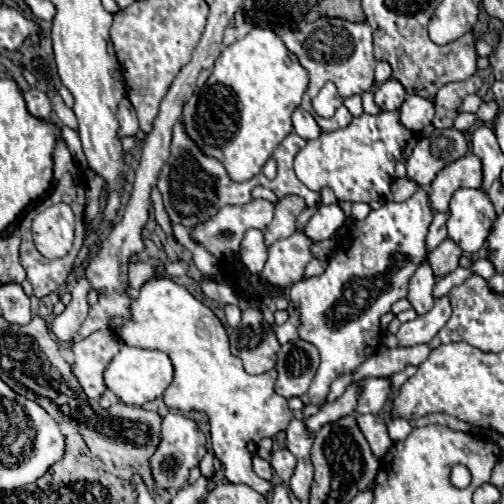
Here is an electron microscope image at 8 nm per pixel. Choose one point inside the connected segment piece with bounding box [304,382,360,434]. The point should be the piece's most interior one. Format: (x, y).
(331, 411)

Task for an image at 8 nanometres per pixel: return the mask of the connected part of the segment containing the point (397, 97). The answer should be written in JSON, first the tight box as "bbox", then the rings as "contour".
{"bbox":[374,78,408,112],"contour":[[[390,78],[390,80],[386,80],[384,84],[380,84],[380,86],[376,88],[374,96],[376,96],[376,104],[378,104],[384,112],[394,112],[394,110],[398,110],[398,108],[402,106],[402,102],[406,100],[408,94],[406,94],[404,86],[402,86],[398,80]]]}

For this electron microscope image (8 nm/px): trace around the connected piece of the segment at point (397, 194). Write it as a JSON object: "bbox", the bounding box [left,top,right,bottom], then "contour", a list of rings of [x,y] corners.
{"bbox":[390,178,420,202],"contour":[[[398,178],[392,184],[392,192],[390,192],[390,200],[394,202],[402,202],[408,200],[420,186],[416,186],[416,182],[412,182],[410,178]]]}

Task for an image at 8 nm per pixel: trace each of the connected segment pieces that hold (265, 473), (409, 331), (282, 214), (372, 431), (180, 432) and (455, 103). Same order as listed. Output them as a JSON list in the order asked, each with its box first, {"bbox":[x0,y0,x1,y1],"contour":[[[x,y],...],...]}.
[{"bbox":[252,456,272,480],"contour":[[[254,456],[252,458],[252,468],[254,472],[260,476],[260,478],[266,478],[266,480],[272,480],[272,466],[268,460],[260,458],[260,456]]]},{"bbox":[398,296,452,346],"contour":[[[448,296],[438,298],[434,308],[428,314],[416,316],[416,320],[400,326],[398,330],[400,346],[416,346],[424,342],[428,344],[438,334],[438,330],[448,322],[450,314],[452,314],[452,308],[450,308]]]},{"bbox":[264,196,306,246],"contour":[[[284,196],[276,202],[276,212],[274,212],[274,220],[272,224],[264,230],[264,242],[266,246],[272,246],[272,242],[288,238],[296,232],[294,220],[296,216],[306,208],[306,202],[300,196]]]},{"bbox":[356,414,392,456],"contour":[[[358,414],[356,416],[356,424],[360,426],[360,430],[366,436],[366,440],[372,444],[372,450],[374,450],[376,456],[384,456],[390,450],[392,440],[388,438],[386,426],[378,420],[378,416]]]},{"bbox":[150,412,206,490],"contour":[[[168,412],[160,428],[160,446],[156,448],[156,454],[152,454],[150,458],[150,470],[156,486],[164,490],[180,490],[188,482],[190,470],[200,464],[204,454],[206,454],[206,438],[202,430],[196,426],[196,422],[184,416],[182,412]]]},{"bbox":[432,74,482,128],"contour":[[[478,74],[470,76],[464,82],[452,82],[452,84],[442,86],[438,94],[434,96],[434,108],[436,108],[436,116],[432,120],[434,128],[452,128],[462,100],[468,94],[478,92],[480,86],[482,86],[482,80]]]}]

